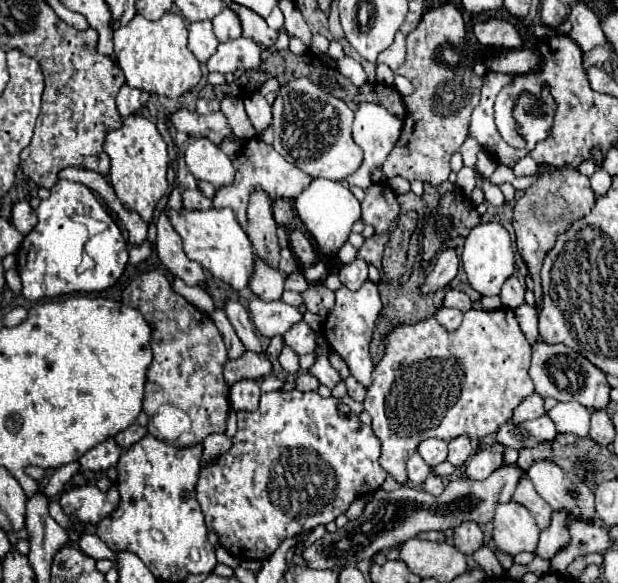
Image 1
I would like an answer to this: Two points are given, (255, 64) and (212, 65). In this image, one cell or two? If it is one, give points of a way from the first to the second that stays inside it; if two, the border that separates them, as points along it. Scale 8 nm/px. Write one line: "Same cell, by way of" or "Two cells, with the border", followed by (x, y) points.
Same cell, by way of (239, 42), (214, 61)

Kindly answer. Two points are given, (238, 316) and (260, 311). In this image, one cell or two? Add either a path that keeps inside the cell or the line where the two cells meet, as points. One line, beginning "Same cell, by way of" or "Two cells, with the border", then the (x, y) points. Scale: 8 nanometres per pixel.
Two cells, with the border (246, 304), (256, 331), (264, 340)

